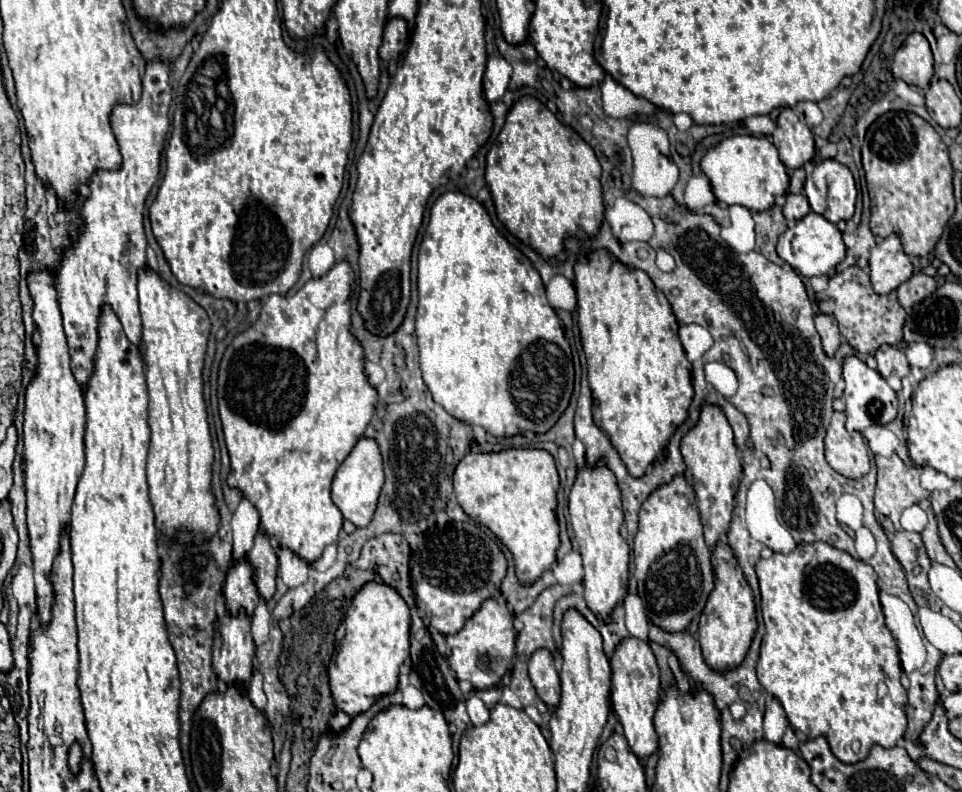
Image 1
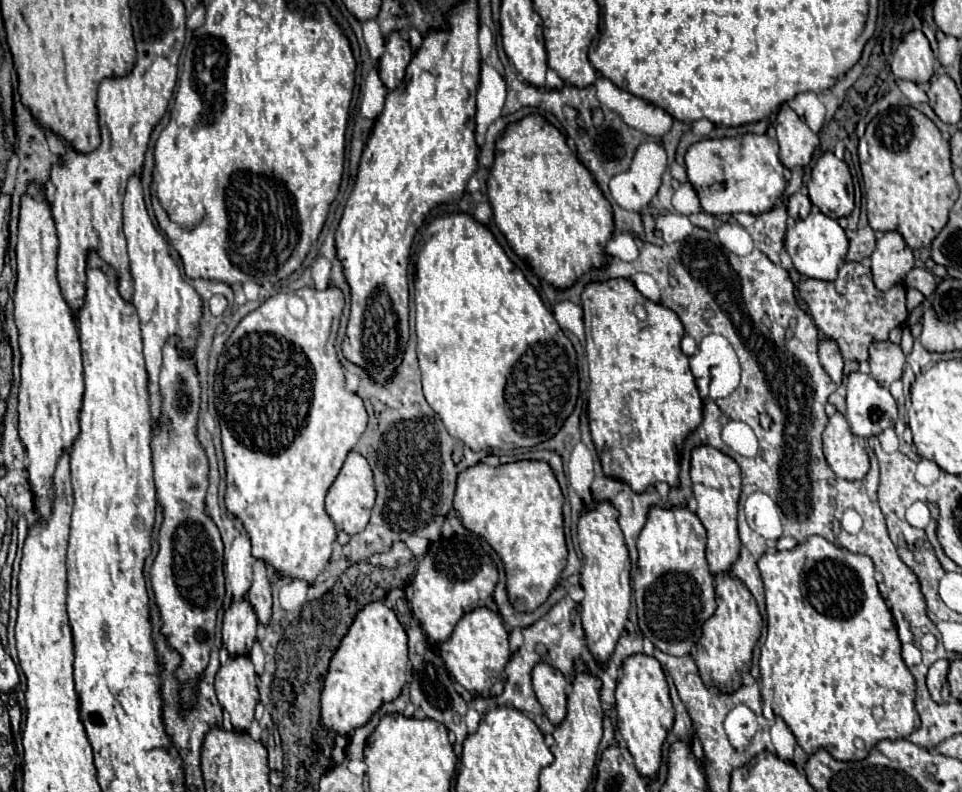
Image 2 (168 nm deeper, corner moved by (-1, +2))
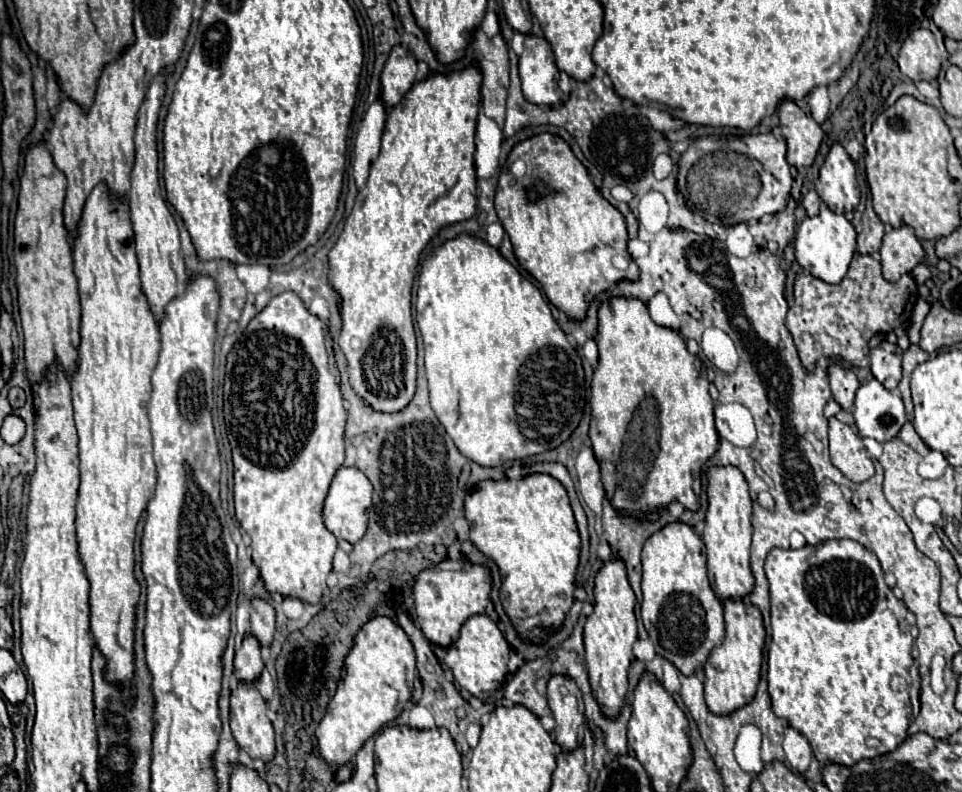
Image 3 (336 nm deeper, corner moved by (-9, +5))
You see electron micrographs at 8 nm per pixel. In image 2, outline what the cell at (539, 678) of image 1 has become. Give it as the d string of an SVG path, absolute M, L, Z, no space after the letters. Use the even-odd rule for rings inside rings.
M539 662L533 668L533 690L545 716L553 726L559 726L567 714L567 680L551 664Z

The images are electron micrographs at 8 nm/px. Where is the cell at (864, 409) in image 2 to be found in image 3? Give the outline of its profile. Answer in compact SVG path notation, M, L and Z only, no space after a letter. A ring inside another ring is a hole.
M869 379L855 393L853 417L861 437L873 437L883 443L903 427L905 407L901 397L887 391L877 379Z

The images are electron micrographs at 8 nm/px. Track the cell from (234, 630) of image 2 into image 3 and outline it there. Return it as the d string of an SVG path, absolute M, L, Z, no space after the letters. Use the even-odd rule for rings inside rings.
M247 635L241 647L235 651L235 675L239 681L255 681L263 671L263 659L259 649L261 645L257 637Z

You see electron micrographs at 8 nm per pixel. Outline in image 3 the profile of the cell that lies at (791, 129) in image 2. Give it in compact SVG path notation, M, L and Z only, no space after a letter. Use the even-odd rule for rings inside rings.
M785 101L779 107L781 133L787 141L787 159L793 167L809 167L819 151L823 129L805 115L793 101Z

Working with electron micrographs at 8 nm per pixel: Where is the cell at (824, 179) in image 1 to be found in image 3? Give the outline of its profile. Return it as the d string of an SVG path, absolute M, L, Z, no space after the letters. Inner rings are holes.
M839 143L831 145L827 159L819 169L815 191L835 213L847 213L859 205L855 165Z

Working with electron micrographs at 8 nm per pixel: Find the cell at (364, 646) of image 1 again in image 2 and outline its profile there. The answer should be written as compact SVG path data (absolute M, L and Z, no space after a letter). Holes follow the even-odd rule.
M381 602L367 604L355 616L349 632L331 658L321 692L321 726L339 736L349 736L353 730L365 726L381 704L401 694L407 682L407 670L407 634L395 612Z

